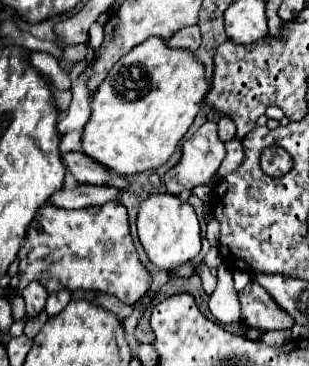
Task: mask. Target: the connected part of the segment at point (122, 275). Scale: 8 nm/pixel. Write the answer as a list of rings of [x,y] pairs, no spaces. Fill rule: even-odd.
[[[51,203],[43,205],[37,213],[37,217],[33,219],[33,223],[27,229],[29,233],[25,235],[25,241],[19,249],[19,287],[17,293],[21,293],[21,289],[31,283],[33,279],[39,279],[49,293],[53,293],[55,289],[95,289],[95,291],[105,291],[111,293],[115,297],[119,297],[125,303],[135,303],[139,297],[143,297],[151,285],[151,275],[147,273],[147,269],[139,263],[139,257],[135,253],[135,245],[131,241],[131,233],[129,233],[129,213],[121,203],[105,203],[101,207],[83,207],[83,209],[63,209],[63,207],[55,207]],[[107,241],[115,243],[115,253],[109,255],[107,253]]]

